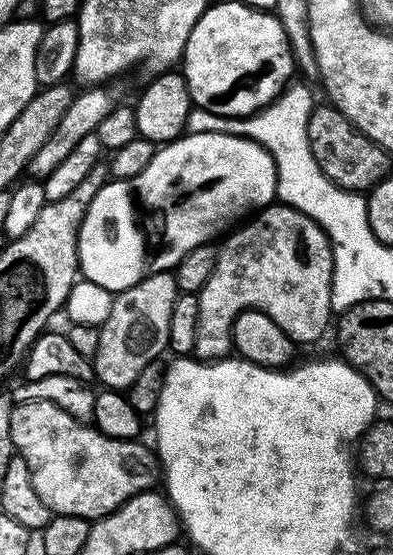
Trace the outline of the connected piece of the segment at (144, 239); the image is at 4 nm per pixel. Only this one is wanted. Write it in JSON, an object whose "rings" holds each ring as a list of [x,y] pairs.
{"rings":[[[184,133],[174,142],[156,149],[153,160],[149,160],[149,164],[137,176],[104,181],[102,188],[87,205],[78,228],[79,274],[86,281],[114,291],[140,273],[138,270],[150,254],[167,250],[171,264],[178,264],[193,248],[208,245],[215,240],[211,238],[218,239],[228,227],[238,223],[244,216],[276,201],[275,161],[259,143],[241,134],[199,133],[203,134]]]}

